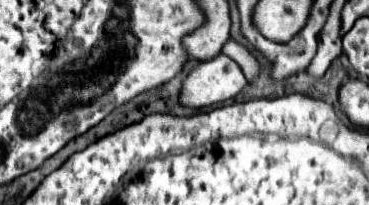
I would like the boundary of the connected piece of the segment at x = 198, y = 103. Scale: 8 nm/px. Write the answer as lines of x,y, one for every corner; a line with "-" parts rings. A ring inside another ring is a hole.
221,53
189,71
189,75
183,79
179,103
193,109
209,107
235,97
245,85
247,79
243,77
239,65

